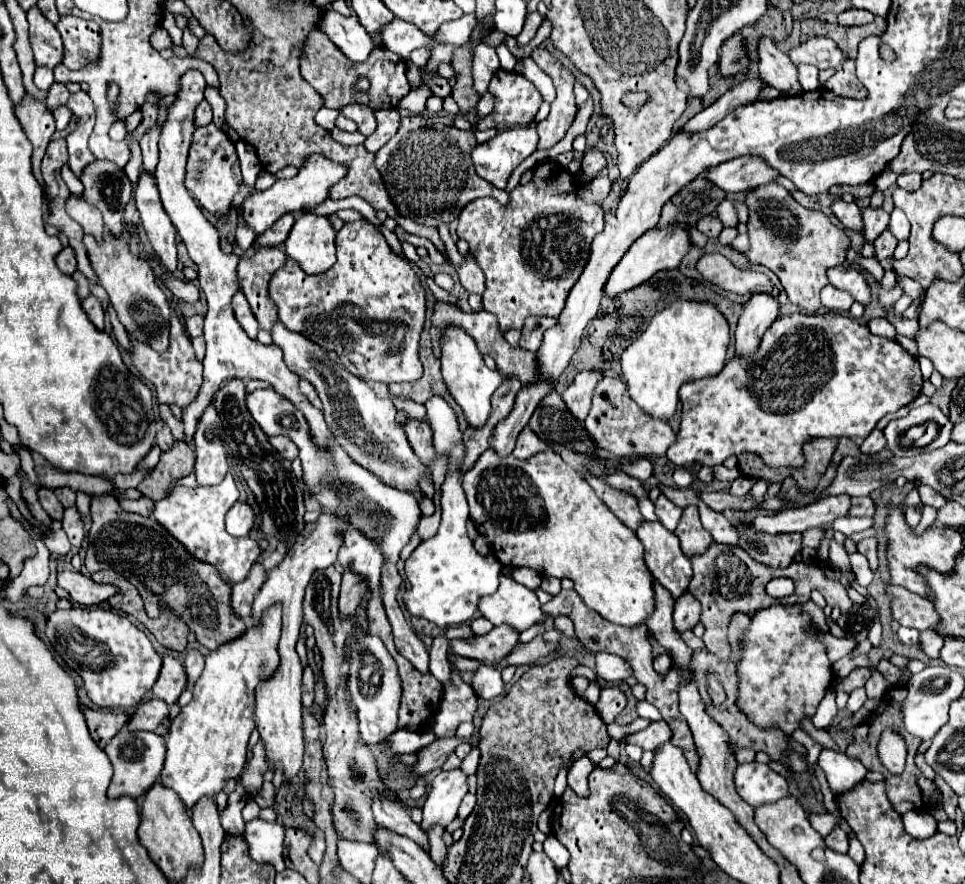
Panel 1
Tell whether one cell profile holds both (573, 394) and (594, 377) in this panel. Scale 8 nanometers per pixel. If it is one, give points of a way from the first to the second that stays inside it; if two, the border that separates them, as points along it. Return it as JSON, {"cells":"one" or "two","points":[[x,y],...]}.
{"cells":"one","points":[[584,386]]}

